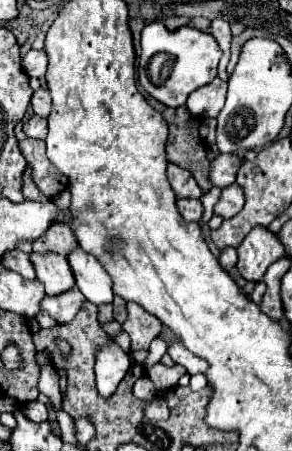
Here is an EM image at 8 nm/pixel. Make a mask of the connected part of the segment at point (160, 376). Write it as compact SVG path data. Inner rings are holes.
M158 363L158 365L148 373L148 377L150 377L152 383L156 385L156 389L170 389L170 387L176 387L176 385L178 385L178 379L185 373L186 369L180 365L166 367L166 365Z

